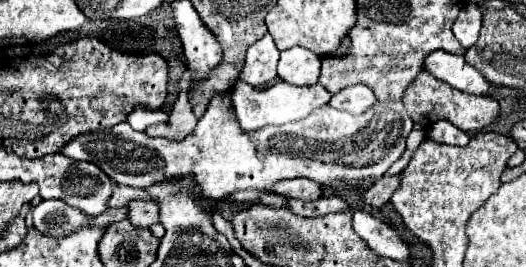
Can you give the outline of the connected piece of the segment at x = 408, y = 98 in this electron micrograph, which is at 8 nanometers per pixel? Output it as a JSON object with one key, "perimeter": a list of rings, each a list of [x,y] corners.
{"perimeter":[[[424,70],[410,82],[406,92],[402,94],[402,102],[404,102],[406,110],[410,112],[412,120],[418,122],[424,130],[430,130],[436,124],[436,120],[444,118],[444,120],[452,122],[456,128],[460,128],[464,132],[476,132],[476,130],[482,130],[482,128],[490,126],[500,114],[500,106],[498,106],[496,98],[474,96],[474,94],[454,90],[446,82],[436,80],[434,76],[426,74]]]}

